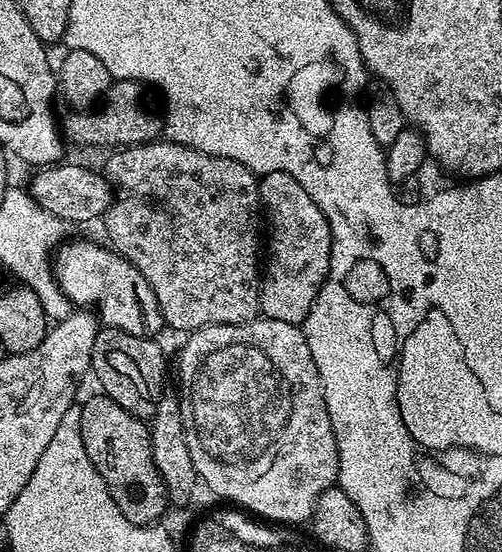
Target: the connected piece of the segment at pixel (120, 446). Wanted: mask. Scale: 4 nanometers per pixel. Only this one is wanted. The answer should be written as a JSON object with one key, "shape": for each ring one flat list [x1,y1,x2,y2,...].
{"shape":[[97,395,80,405,80,439,84,439,84,451,92,459,92,467,100,471,100,479,108,487,116,507,124,511,124,519,137,525,153,525,161,522,166,513,168,498,166,488,156,471,152,459,150,426,145,420,120,407,111,397]]}

